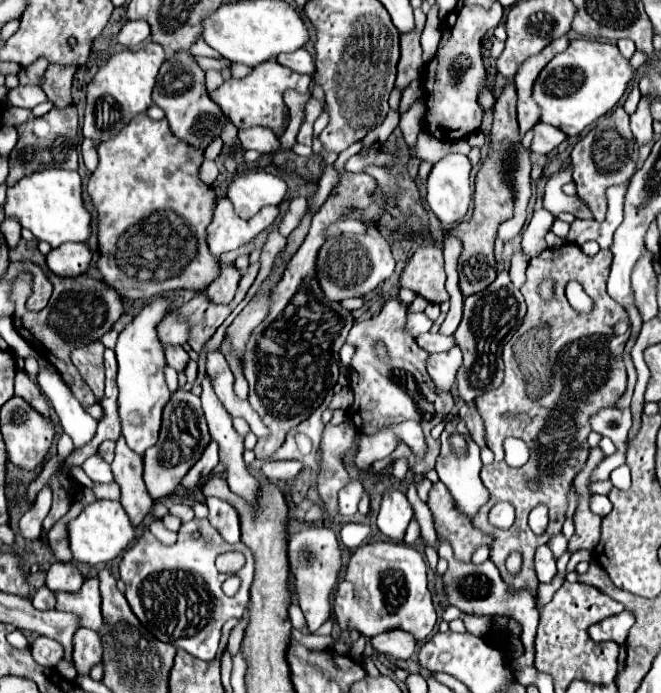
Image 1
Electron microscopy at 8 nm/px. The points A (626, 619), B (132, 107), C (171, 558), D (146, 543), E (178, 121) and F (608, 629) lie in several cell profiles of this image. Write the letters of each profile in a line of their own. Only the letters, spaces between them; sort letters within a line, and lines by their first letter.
A F
B
C D
E

